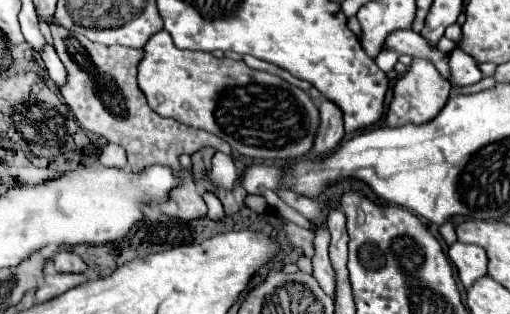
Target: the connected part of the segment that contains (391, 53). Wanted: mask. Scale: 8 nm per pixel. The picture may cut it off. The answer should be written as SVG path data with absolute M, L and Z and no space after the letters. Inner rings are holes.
M398 30L386 38L386 46L382 54L376 58L376 64L385 73L393 70L399 56L408 54L412 58L426 58L436 66L440 76L444 80L450 80L450 66L448 66L448 54L444 54L438 46L430 44L426 38L416 34L414 30Z

